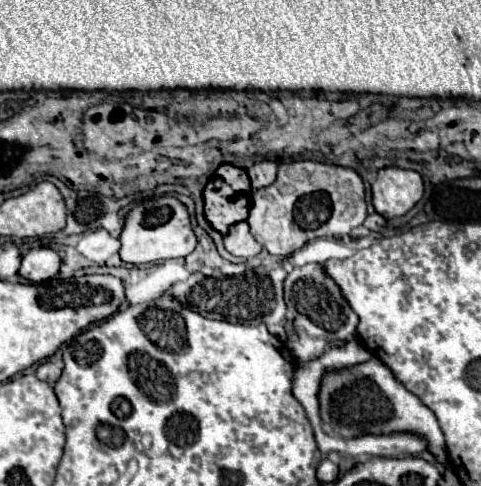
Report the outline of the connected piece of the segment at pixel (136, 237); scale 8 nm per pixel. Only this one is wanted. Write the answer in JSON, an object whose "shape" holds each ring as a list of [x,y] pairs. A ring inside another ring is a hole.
{"shape":[[[171,194],[143,200],[141,204],[133,206],[133,210],[127,212],[125,216],[125,224],[119,240],[121,240],[119,256],[123,262],[129,262],[129,264],[149,264],[149,262],[167,260],[167,258],[183,258],[191,254],[197,246],[197,238],[191,228],[187,206]]]}

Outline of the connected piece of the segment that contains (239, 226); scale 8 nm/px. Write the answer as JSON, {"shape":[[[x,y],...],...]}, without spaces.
{"shape":[[[237,222],[229,228],[229,232],[225,234],[225,248],[239,258],[251,258],[257,256],[263,246],[253,238],[253,234],[249,232],[249,224],[247,222]]]}

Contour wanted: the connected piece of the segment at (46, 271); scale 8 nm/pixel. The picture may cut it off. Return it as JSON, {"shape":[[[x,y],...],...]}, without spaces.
{"shape":[[[33,248],[19,268],[19,274],[29,282],[45,282],[59,274],[61,258],[53,248]]]}

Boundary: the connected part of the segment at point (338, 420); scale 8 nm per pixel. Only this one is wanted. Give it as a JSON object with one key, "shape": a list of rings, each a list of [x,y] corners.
{"shape":[[[371,358],[363,364],[323,374],[325,382],[321,382],[319,388],[319,414],[325,434],[341,438],[397,432],[415,434],[427,442],[427,450],[435,456],[437,462],[447,464],[445,438],[437,426],[435,414],[427,406],[421,406],[421,400],[415,394],[409,394],[409,390],[405,390],[387,370],[389,368],[379,358]]]}

